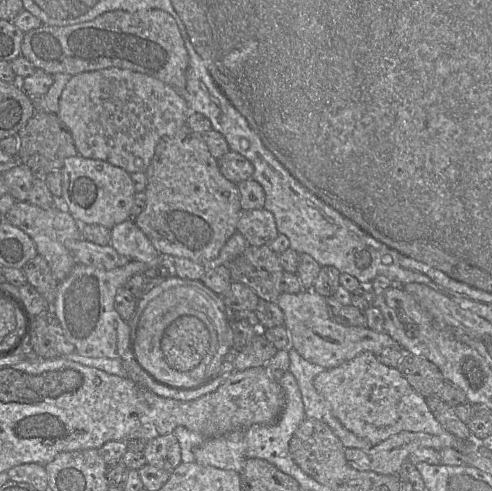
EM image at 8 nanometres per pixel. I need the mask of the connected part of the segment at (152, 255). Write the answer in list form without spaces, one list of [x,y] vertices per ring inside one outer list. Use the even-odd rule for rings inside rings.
[[[133,218],[111,228],[110,245],[130,261],[150,262],[163,257],[146,234],[136,225]]]

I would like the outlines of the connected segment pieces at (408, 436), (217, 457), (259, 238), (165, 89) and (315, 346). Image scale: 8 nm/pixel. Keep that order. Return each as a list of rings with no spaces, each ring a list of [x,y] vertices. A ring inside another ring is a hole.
[[[400,432],[367,451],[370,470],[377,474],[398,474],[413,451],[422,448],[436,451],[453,448],[462,451],[464,441],[469,440],[459,440],[450,433],[435,436],[421,432]]]
[[[244,431],[206,438],[194,448],[195,462],[240,473],[246,461]]]
[[[264,207],[242,211],[237,231],[252,246],[269,245],[279,234],[274,215]]]
[[[106,68],[71,77],[60,97],[58,117],[68,127],[78,155],[106,161],[132,174],[145,173],[158,142],[187,126],[189,114],[189,107],[180,92],[162,81],[128,69]]]
[[[302,289],[298,293],[282,292],[277,304],[284,314],[284,326],[290,335],[290,347],[304,359],[331,369],[363,352],[376,353],[384,348],[400,346],[387,333],[376,332],[367,327],[344,326],[330,318],[324,297],[313,289]]]

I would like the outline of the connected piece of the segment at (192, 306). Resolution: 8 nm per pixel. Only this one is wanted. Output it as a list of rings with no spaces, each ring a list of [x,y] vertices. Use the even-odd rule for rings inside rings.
[[[174,274],[166,277],[138,299],[136,311],[128,322],[131,331],[131,348],[138,364],[157,382],[177,389],[194,389],[222,372],[222,363],[232,351],[232,331],[230,314],[227,312],[222,296],[216,294],[201,280],[182,279]],[[182,315],[193,315],[204,322],[210,333],[208,352],[194,369],[177,371],[164,359],[160,342],[166,327]]]

